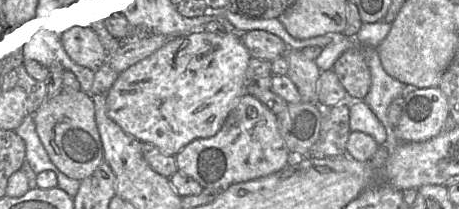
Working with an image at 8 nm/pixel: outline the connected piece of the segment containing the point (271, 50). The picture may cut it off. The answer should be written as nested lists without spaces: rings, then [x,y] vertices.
[[[248,29],[240,32],[251,56],[274,60],[288,49],[281,36],[268,29]]]

